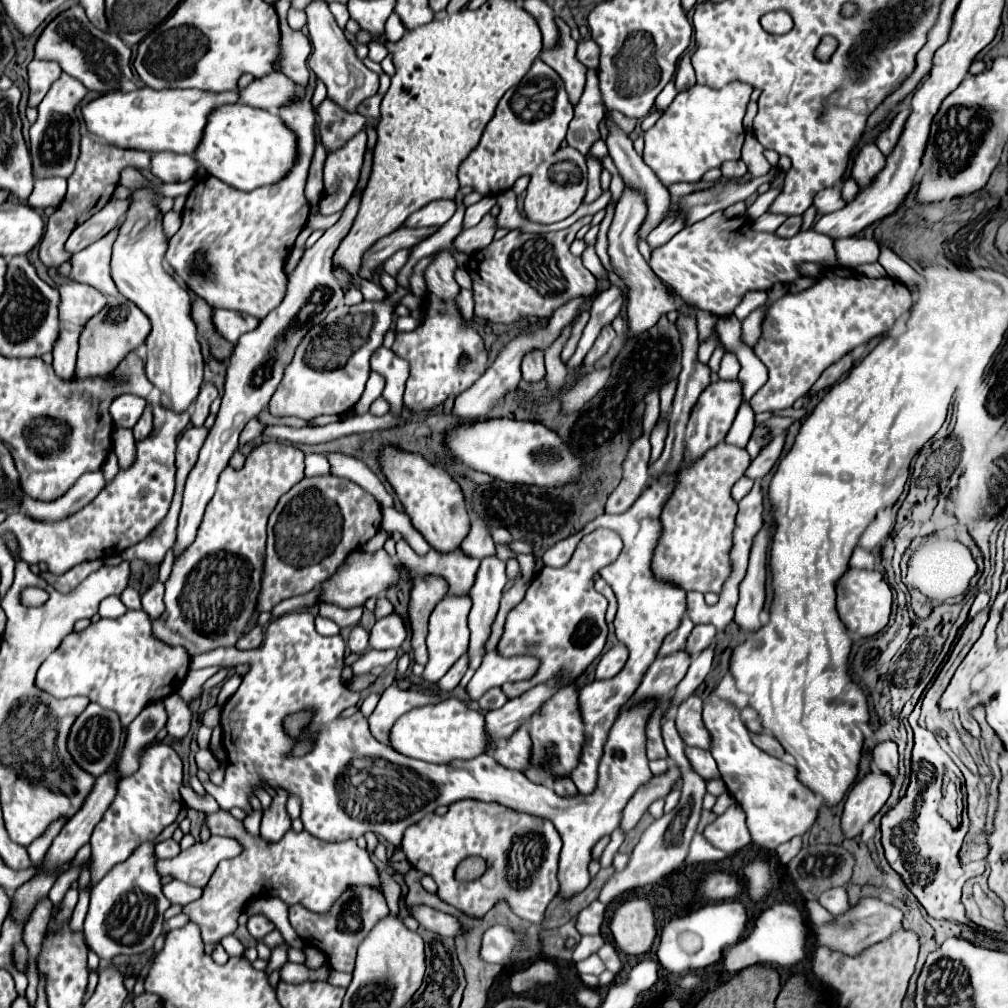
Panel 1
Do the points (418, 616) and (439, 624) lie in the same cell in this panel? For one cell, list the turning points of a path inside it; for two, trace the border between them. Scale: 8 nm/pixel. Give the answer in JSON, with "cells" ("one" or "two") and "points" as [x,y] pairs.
{"cells":"two","points":[[425,666],[428,662],[426,639],[429,618],[436,605],[442,599]]}

